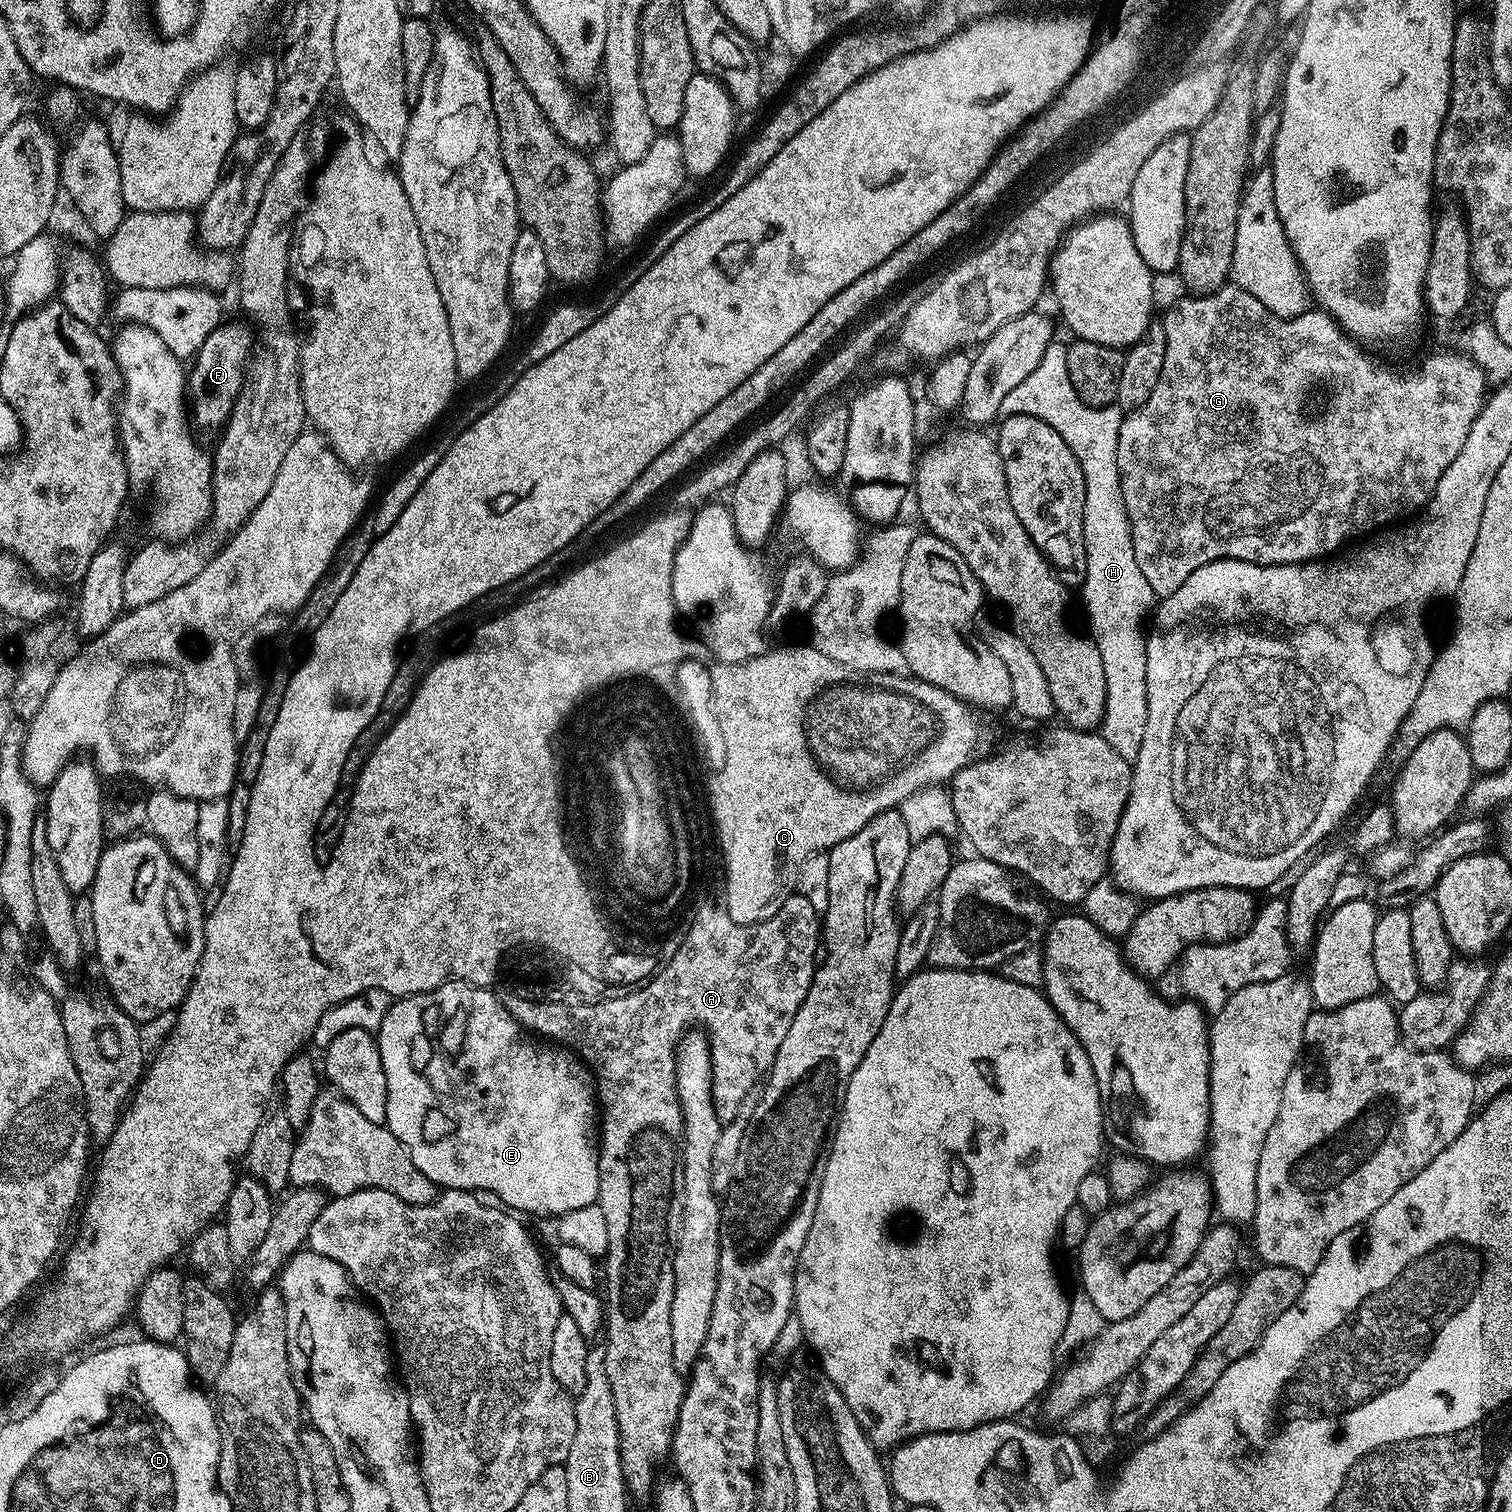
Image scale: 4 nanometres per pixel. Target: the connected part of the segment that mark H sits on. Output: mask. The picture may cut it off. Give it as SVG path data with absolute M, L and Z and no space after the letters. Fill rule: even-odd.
M1053 342L1048 345L1042 362L1002 398L1000 416L1037 416L1042 418L1058 434L1062 434L1062 442L1070 446L1074 458L1082 466L1082 474L1086 482L1086 506L1084 507L1084 537L1086 538L1086 574L1082 591L1084 591L1084 612L1088 615L1090 639L1095 644L1102 658L1102 671L1106 676L1106 710L1104 721L1100 723L1099 733L1118 750L1122 758L1135 762L1138 750L1142 750L1142 738L1146 738L1146 718L1148 717L1148 699L1146 698L1146 639L1145 629L1140 629L1144 615L1151 613L1157 607L1158 598L1154 590L1150 590L1150 582L1138 570L1138 562L1134 559L1132 531L1126 514L1126 502L1122 502L1122 482L1118 474L1118 430L1122 426L1125 413L1119 404L1107 404L1101 408L1090 406L1078 398L1074 386L1070 382L1070 374L1066 370L1067 345Z

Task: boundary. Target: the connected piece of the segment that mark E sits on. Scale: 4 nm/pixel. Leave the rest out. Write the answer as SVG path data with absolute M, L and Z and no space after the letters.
M455 978L439 984L434 990L429 992L419 992L413 996L405 996L396 998L388 1005L388 1013L386 1018L382 1018L382 1026L378 1033L378 1043L380 1053L382 1054L382 1070L386 1070L386 1118L384 1124L394 1134L394 1138L398 1138L398 1142L402 1142L402 1146L410 1154L410 1158L414 1162L414 1166L418 1170L422 1170L422 1174L426 1174L426 1178L430 1178L437 1186L444 1190L459 1190L461 1192L481 1192L482 1190L490 1190L495 1194L497 1201L505 1209L515 1210L517 1213L529 1212L532 1216L552 1216L559 1218L567 1214L568 1211L579 1210L582 1207L590 1206L597 1203L600 1199L600 1191L598 1190L598 1182L600 1181L600 1145L598 1143L598 1100L596 1094L596 1085L592 1079L592 1073L586 1067L583 1060L579 1059L575 1052L564 1046L557 1046L552 1042L545 1042L540 1038L533 1038L525 1029L508 1012L506 1005L503 1005L495 991L488 988L478 988L474 984L467 983Z

